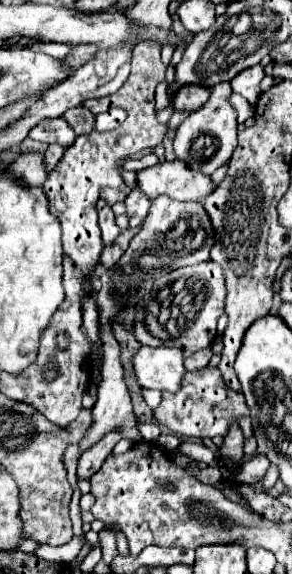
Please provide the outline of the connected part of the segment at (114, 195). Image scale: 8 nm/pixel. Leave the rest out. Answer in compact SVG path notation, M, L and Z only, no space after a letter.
M122 185L120 189L102 189L100 191L100 199L106 199L110 205L114 205L114 203L118 203L118 201L124 201L126 199L126 193L130 193L132 191L132 187L126 187L126 185Z

